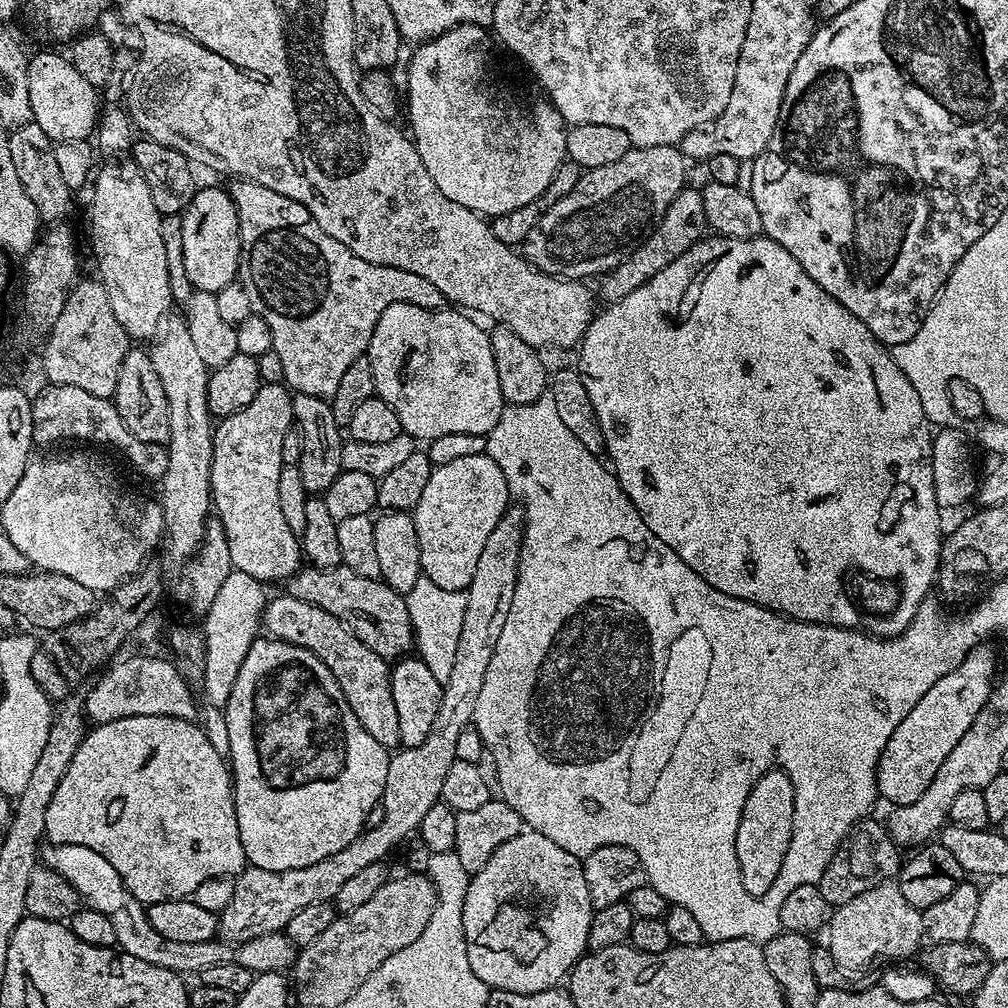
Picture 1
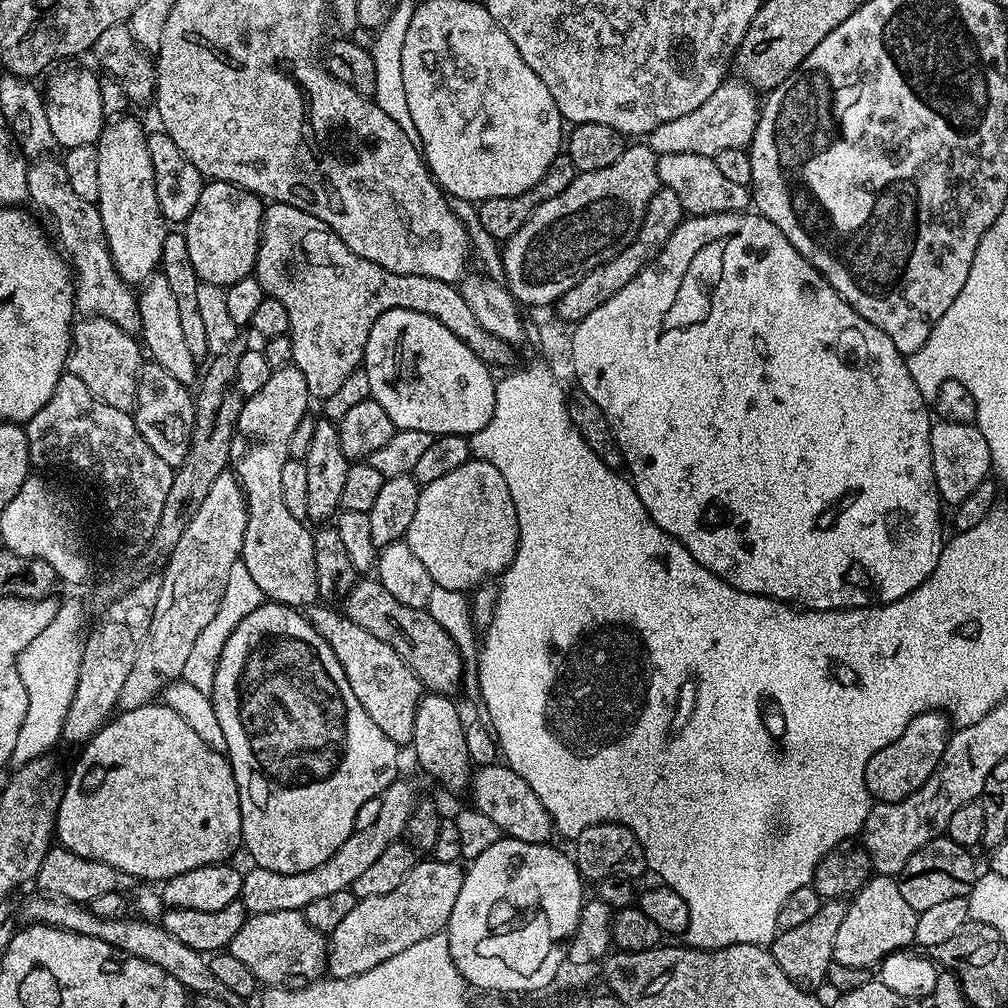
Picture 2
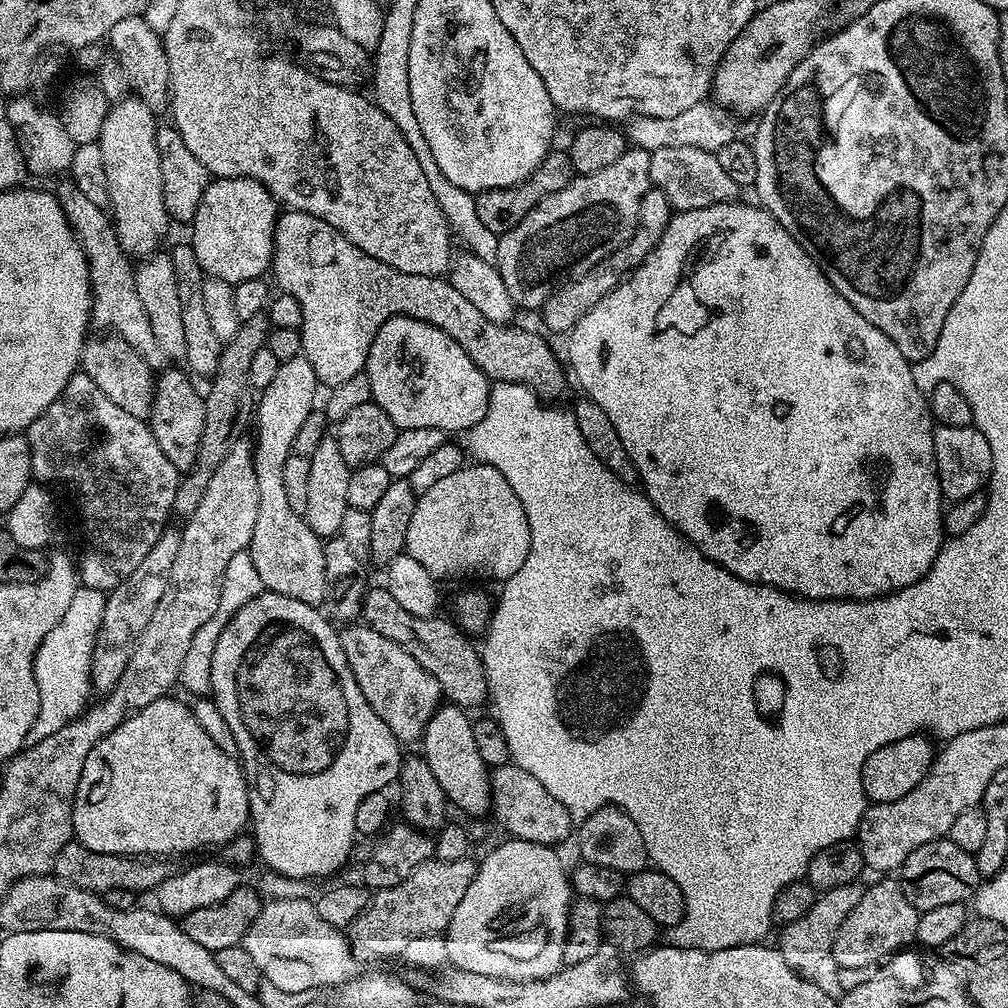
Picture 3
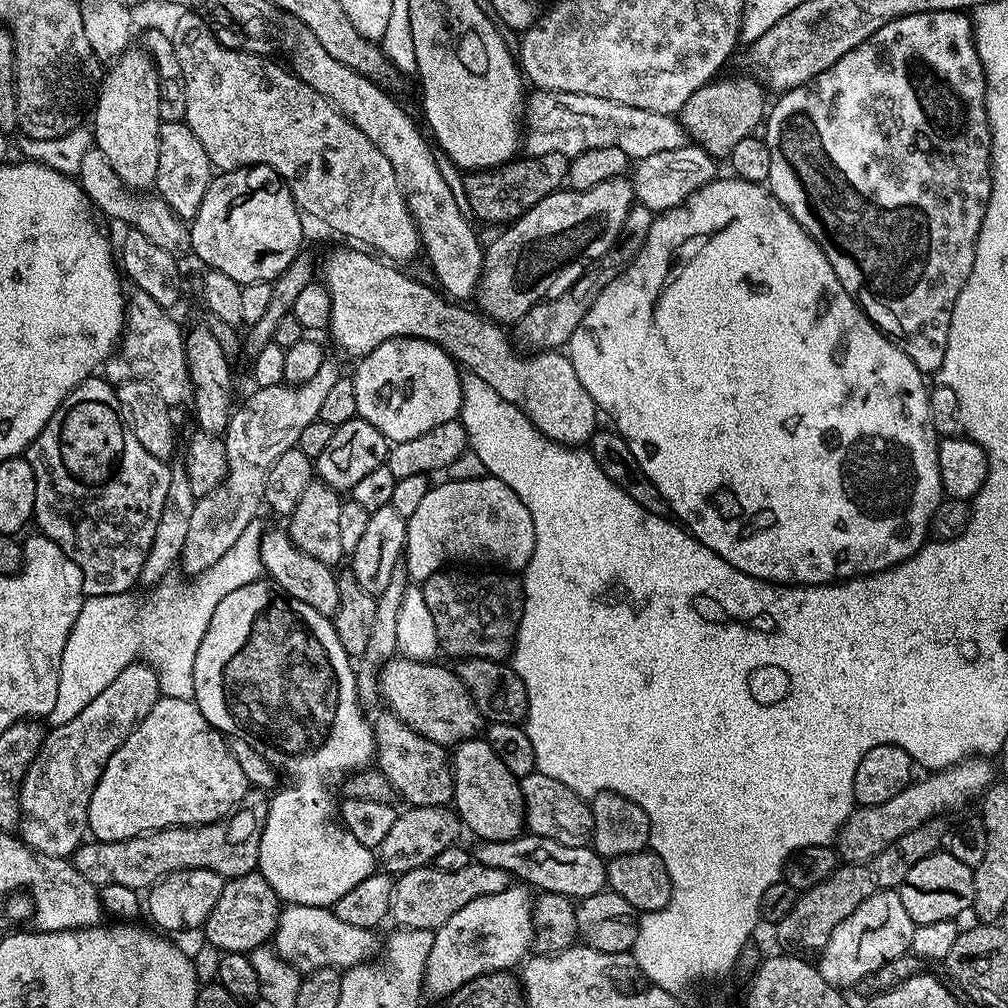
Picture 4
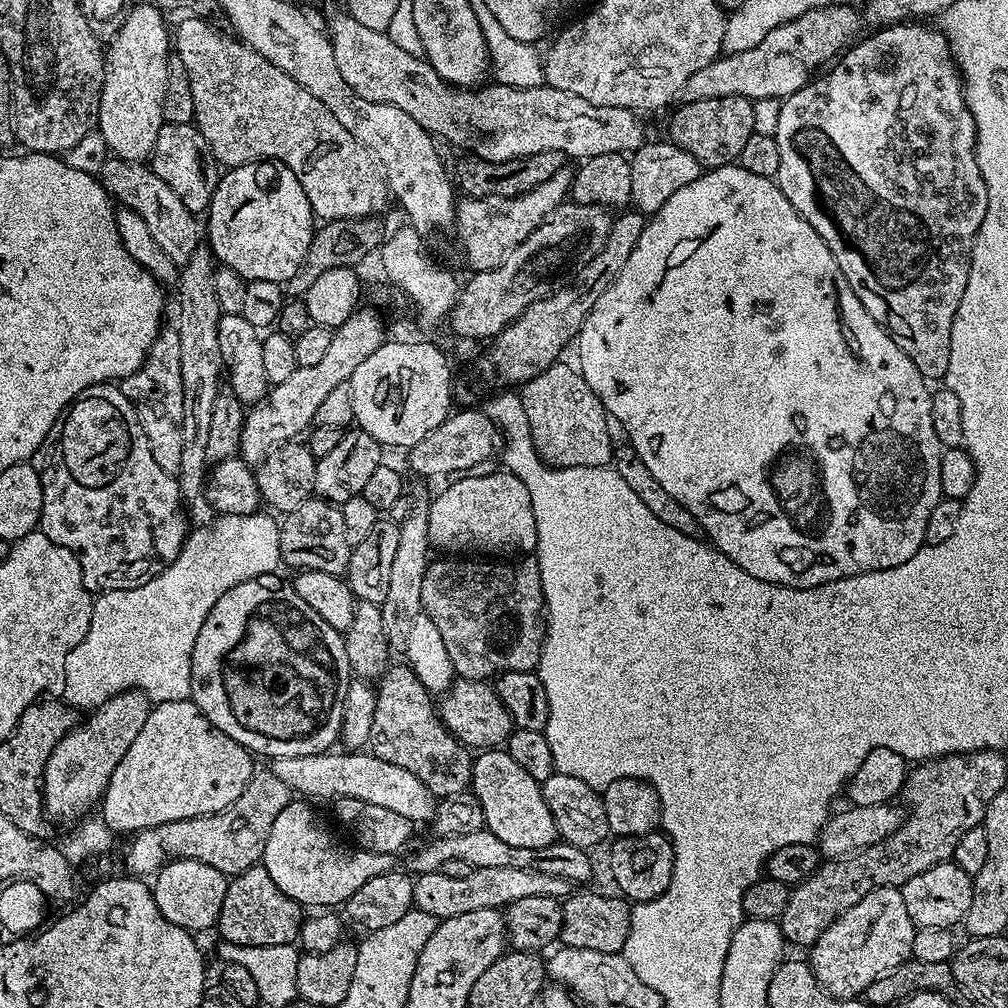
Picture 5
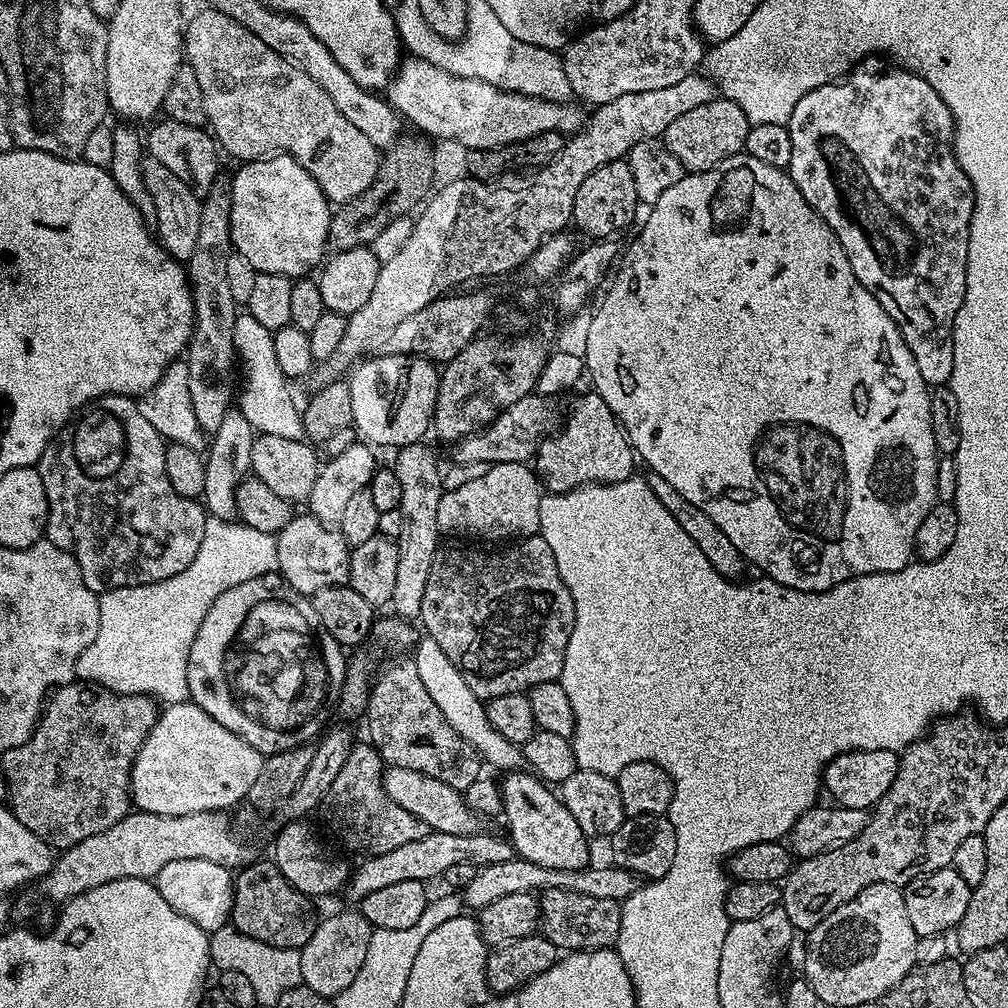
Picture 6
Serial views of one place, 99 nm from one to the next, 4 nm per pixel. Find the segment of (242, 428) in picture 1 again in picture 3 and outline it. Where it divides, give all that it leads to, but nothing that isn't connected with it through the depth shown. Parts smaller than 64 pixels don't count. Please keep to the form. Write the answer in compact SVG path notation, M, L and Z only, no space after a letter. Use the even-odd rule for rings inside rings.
M303 354L290 358L289 360L280 361L278 366L278 374L274 374L274 378L270 381L270 386L266 386L259 393L260 396L260 442L257 452L254 452L254 463L256 465L256 481L258 482L258 522L254 522L254 534L252 540L249 541L247 551L252 555L254 567L258 569L258 578L262 578L265 589L269 592L277 592L278 594L286 594L286 598L298 598L298 602L306 602L313 606L323 605L323 600L327 601L330 596L330 585L326 582L326 558L324 557L324 544L321 537L312 533L308 524L304 521L303 516L294 514L294 510L290 510L290 502L286 502L286 490L282 486L282 466L286 462L288 456L293 455L292 443L294 442L294 434L298 434L298 429L301 428L302 422L306 422L306 418L314 411L312 404L316 400L316 388L318 389L318 381L314 374L314 366L310 364L308 359Z

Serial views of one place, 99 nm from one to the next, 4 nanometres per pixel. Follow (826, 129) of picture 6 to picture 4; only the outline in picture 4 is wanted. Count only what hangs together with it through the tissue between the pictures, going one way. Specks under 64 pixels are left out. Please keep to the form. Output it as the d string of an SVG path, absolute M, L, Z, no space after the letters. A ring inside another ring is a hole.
M960 10L917 11L895 16L873 36L842 54L842 58L838 58L832 66L796 88L781 91L779 96L780 101L773 108L771 105L762 128L764 145L770 152L770 174L766 181L768 191L808 231L822 254L826 254L830 266L834 266L838 282L842 282L844 289L856 299L873 324L899 344L920 372L939 373L942 358L946 358L954 302L958 294L962 294L966 278L970 278L978 230L984 227L984 207L990 202L992 193L992 128L988 125L986 81L976 49L973 17Z

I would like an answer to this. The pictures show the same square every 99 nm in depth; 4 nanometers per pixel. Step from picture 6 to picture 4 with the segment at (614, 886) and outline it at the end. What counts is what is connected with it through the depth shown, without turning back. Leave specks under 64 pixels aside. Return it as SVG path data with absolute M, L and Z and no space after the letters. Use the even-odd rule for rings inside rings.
M470 862L462 870L438 870L434 866L429 866L402 872L392 882L387 919L393 920L397 924L396 928L400 930L432 932L442 927L443 924L447 924L448 919L454 914L464 912L474 899L479 896L496 894L507 884L507 873L504 873L503 870L494 870L494 866L486 866L479 862Z

